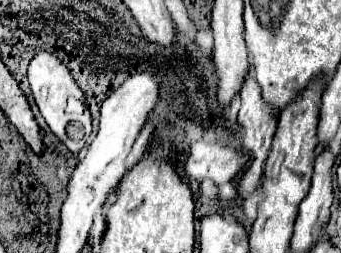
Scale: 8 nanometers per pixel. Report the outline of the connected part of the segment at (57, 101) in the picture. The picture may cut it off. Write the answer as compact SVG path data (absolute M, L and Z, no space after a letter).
M39 53L29 63L29 83L35 97L35 103L45 119L45 123L51 127L55 137L73 153L83 149L85 139L91 133L91 115L85 107L85 95L73 81L69 69L51 53Z

